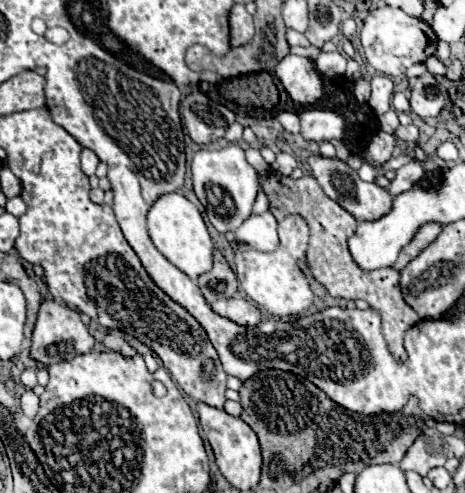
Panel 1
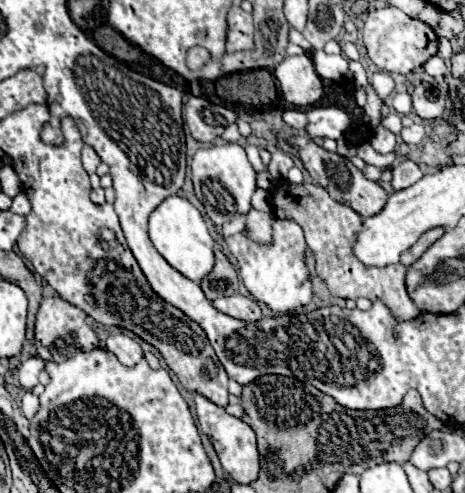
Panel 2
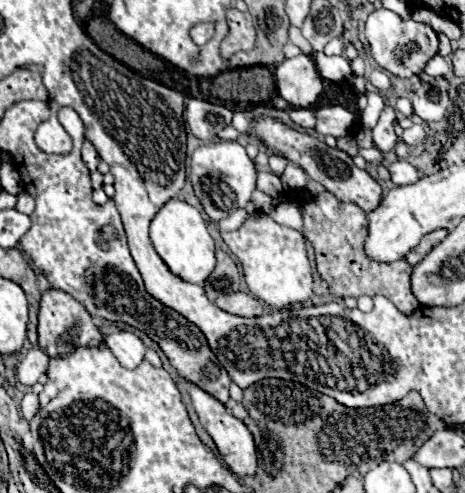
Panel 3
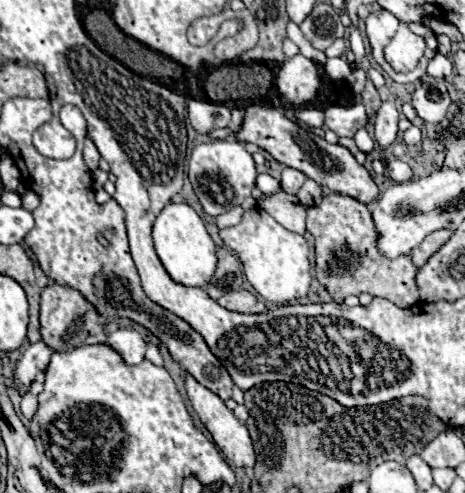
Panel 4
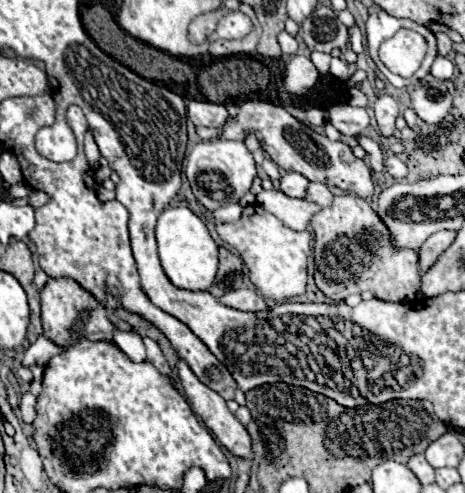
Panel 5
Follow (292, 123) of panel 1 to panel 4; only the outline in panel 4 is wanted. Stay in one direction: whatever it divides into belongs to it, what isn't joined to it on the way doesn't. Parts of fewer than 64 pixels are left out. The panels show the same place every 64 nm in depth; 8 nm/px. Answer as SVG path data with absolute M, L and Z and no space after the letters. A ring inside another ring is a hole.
M296 108L294 116L298 122L304 122L310 128L318 128L324 122L324 112L316 108Z

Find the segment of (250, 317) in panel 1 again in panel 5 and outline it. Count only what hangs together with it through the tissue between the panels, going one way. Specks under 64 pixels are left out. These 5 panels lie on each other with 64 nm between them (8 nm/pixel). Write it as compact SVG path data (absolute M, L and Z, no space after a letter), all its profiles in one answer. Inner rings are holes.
M240 288L240 290L232 290L232 292L226 292L222 298L220 298L222 304L230 306L230 308L236 308L236 310L244 310L244 312L260 312L260 310L266 310L266 302L262 300L260 294L256 294L254 290L250 288Z

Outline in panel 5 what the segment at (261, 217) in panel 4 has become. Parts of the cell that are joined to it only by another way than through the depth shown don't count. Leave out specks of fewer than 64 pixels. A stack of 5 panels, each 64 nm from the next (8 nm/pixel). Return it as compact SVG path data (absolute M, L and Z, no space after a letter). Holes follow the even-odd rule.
M260 204L246 206L238 222L216 224L216 230L218 230L218 236L226 244L230 244L232 248L240 252L250 272L250 280L260 290L262 296L272 298L276 302L286 302L286 300L300 303L310 302L306 298L306 292L310 286L310 278L312 278L312 284L315 284L313 274L316 266L308 232L294 232L286 228L276 216L266 212Z

